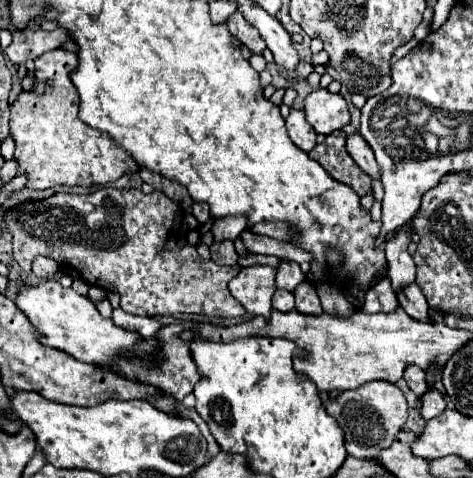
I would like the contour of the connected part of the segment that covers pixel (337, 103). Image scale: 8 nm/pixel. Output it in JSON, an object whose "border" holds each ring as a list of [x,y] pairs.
{"border":[[[325,88],[313,90],[305,98],[303,112],[307,122],[313,126],[313,130],[325,136],[349,124],[349,118],[351,118],[347,110],[347,102],[339,94],[331,94]]]}

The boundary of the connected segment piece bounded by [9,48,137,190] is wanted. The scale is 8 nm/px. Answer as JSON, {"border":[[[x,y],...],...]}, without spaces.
{"border":[[[51,50],[45,52],[35,60],[35,84],[31,92],[25,92],[25,96],[17,96],[15,102],[11,102],[11,138],[15,140],[15,160],[19,164],[17,172],[27,176],[27,188],[31,190],[45,190],[59,184],[65,186],[95,186],[95,184],[109,184],[119,180],[121,176],[131,176],[137,172],[137,162],[125,152],[121,146],[117,146],[109,136],[101,136],[99,130],[93,130],[91,126],[83,124],[77,116],[79,108],[79,94],[69,78],[69,72],[77,68],[77,54],[67,50]]]}

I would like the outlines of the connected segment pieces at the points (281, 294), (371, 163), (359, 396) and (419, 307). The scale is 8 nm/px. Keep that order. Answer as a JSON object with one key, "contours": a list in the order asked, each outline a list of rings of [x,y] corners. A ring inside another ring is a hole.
{"contours":[[[[277,290],[273,294],[273,308],[279,312],[289,312],[295,308],[295,298],[289,290]]],[[[359,132],[347,136],[347,142],[345,142],[345,148],[349,152],[349,156],[359,164],[359,168],[363,172],[367,172],[371,178],[379,178],[379,166],[375,162],[375,154],[373,150],[369,148],[369,144],[365,144],[365,140],[361,138]]],[[[373,380],[361,384],[359,388],[345,390],[337,398],[329,398],[325,402],[325,410],[341,424],[345,432],[347,454],[363,460],[375,458],[377,452],[389,448],[397,432],[401,432],[403,424],[407,422],[407,400],[403,392],[395,384],[385,380]]],[[[415,282],[401,288],[401,292],[397,292],[397,300],[399,300],[399,306],[409,316],[413,316],[417,320],[429,320],[429,304],[427,304],[421,288],[417,288]]]]}

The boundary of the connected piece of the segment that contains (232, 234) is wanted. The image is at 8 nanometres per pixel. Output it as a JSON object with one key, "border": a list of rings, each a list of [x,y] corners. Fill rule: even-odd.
{"border":[[[225,216],[225,218],[217,218],[213,222],[213,236],[217,242],[221,240],[235,240],[239,238],[239,234],[247,228],[247,220],[245,216]]]}

